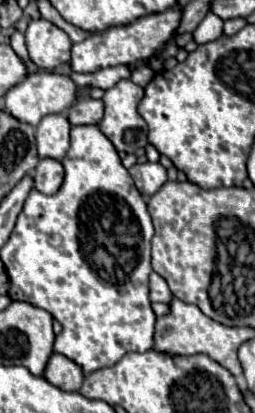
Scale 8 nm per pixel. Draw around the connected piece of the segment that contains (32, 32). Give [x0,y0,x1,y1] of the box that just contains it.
[25,18,71,70]

